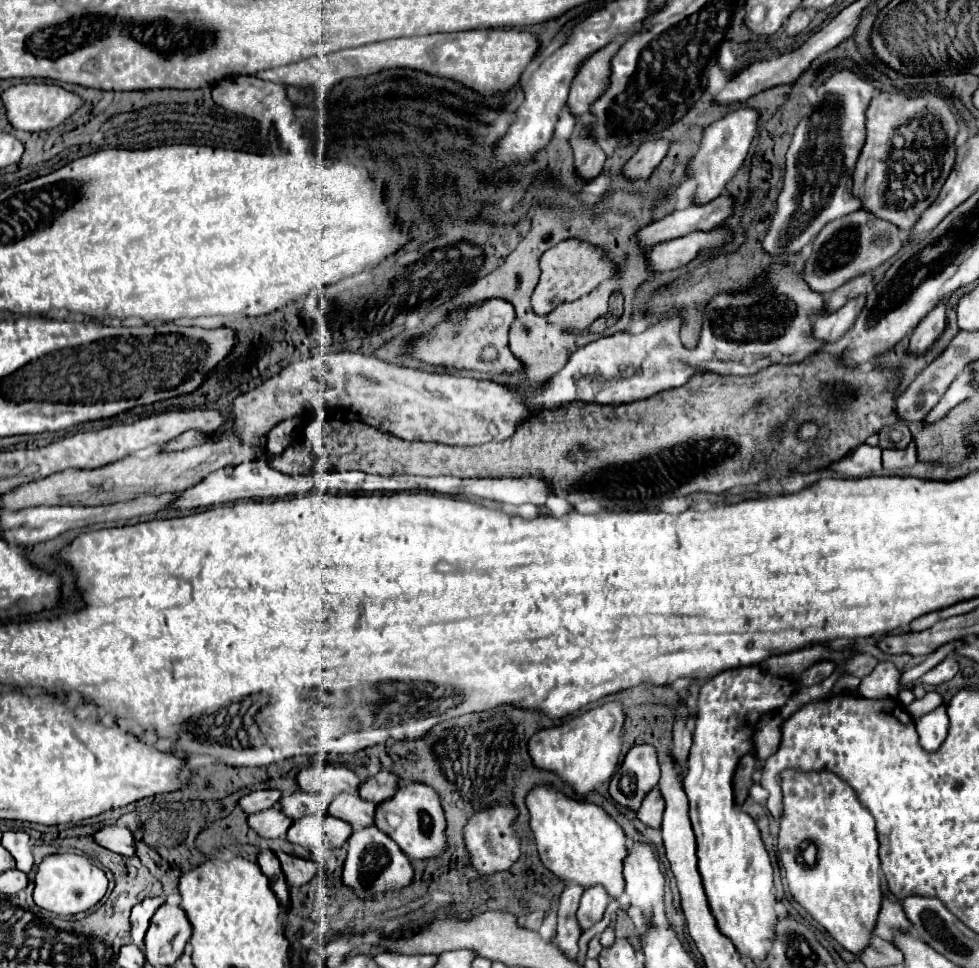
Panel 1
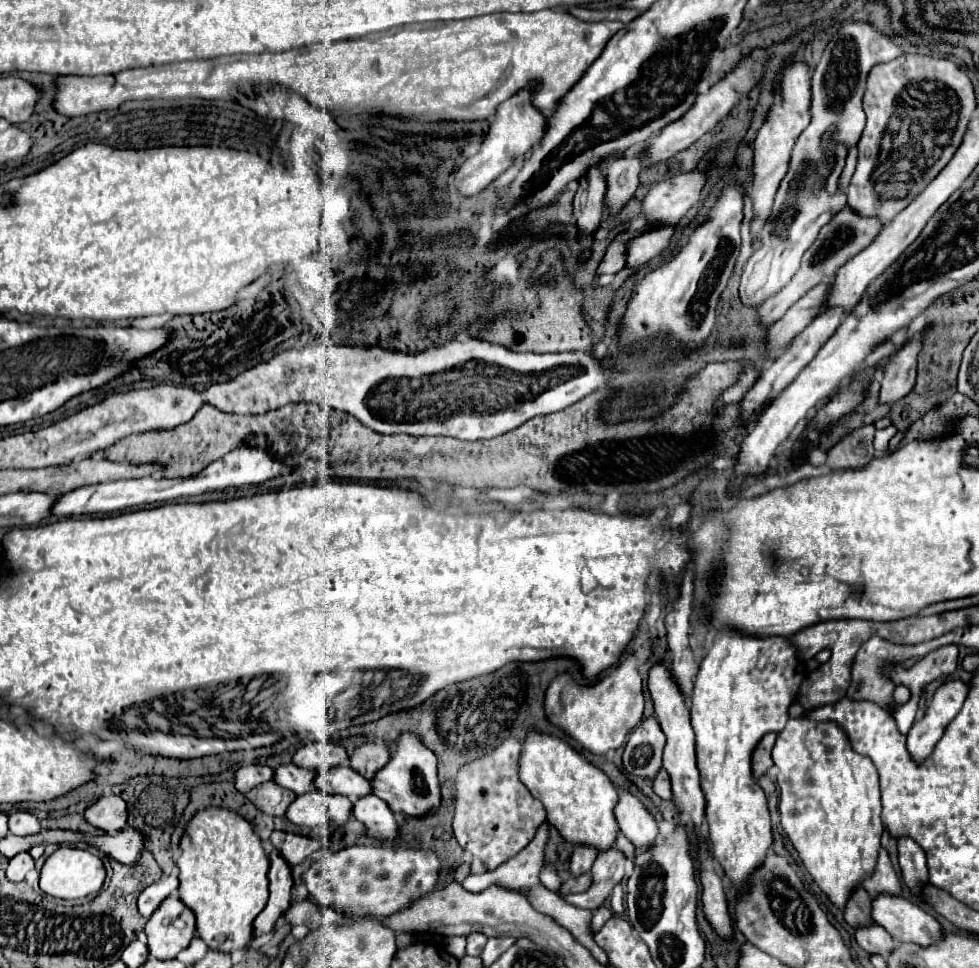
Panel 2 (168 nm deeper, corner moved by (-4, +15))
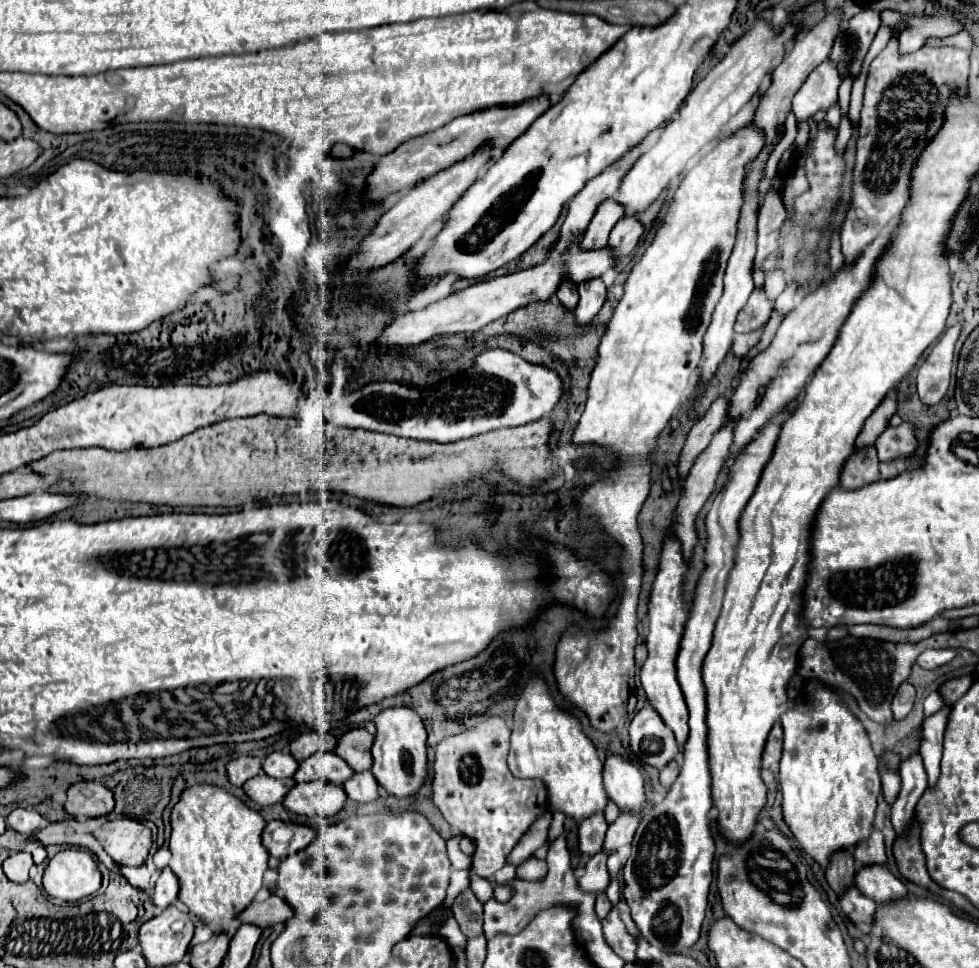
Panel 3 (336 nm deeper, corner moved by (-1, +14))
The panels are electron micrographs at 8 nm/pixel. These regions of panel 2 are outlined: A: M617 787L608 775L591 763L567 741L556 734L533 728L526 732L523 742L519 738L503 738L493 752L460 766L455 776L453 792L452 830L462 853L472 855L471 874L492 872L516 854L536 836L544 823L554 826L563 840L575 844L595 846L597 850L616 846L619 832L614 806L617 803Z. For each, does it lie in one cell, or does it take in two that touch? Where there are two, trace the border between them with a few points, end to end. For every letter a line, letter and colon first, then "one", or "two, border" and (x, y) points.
A: two, border (523, 742), (516, 761), (517, 776), (543, 805), (546, 811), (546, 822)

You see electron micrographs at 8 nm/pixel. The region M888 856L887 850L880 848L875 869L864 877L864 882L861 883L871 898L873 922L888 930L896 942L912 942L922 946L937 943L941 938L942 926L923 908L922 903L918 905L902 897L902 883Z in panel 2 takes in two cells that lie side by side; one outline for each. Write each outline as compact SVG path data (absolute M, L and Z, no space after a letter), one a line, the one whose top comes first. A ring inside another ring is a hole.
M880 848L875 869L864 877L864 882L861 883L864 889L867 889L870 898L876 897L877 894L901 894L902 892L902 883L888 856L887 850Z
M877 894L871 898L872 920L888 930L896 942L922 946L937 943L943 929L939 921L921 904L905 899L902 894Z

